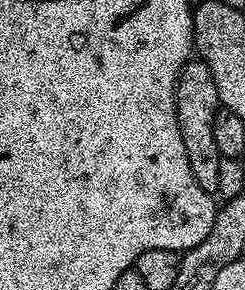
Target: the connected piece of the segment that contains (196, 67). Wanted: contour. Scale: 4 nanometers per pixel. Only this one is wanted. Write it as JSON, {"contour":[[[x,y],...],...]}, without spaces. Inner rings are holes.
{"contour":[[[191,58],[182,66],[182,72],[178,74],[178,84],[174,90],[174,104],[178,114],[180,133],[184,137],[184,149],[188,149],[188,165],[192,165],[192,177],[196,177],[196,185],[200,185],[200,189],[211,193],[217,192],[222,154],[220,149],[216,149],[212,125],[220,104],[218,90],[212,81],[212,69],[208,69],[208,65],[201,59]]]}

